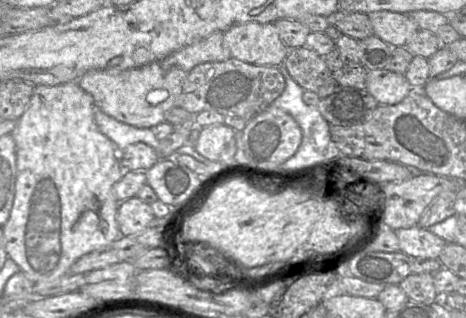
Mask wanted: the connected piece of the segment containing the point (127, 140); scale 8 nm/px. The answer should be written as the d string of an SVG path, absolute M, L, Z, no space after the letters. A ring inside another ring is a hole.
M95 103L94 120L99 130L113 142L117 150L123 150L137 142L144 142L154 149L158 147L159 140L151 128L139 128L120 122L97 108Z

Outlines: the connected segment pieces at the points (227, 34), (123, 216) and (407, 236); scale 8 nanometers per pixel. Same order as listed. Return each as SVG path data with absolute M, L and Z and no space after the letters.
M247 22L244 24L234 25L224 32L223 46L230 51L233 58L254 65L268 67L278 67L282 64L290 50L281 40L274 23Z
M137 196L118 203L117 223L123 236L139 234L154 218L151 205Z
M415 225L395 230L400 251L415 258L438 259L446 241L428 229Z

